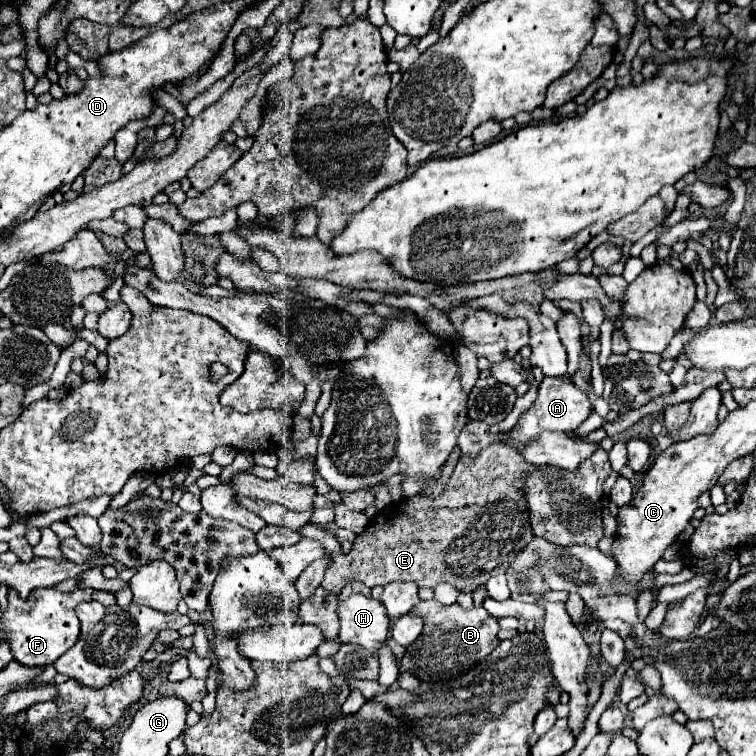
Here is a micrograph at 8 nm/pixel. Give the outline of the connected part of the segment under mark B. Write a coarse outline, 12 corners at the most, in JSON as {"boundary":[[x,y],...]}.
{"boundary":[[419,602],[401,672],[445,682],[501,642],[485,608]]}

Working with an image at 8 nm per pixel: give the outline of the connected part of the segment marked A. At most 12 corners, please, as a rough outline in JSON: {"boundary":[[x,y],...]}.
{"boundary":[[545,378],[509,430],[517,452],[541,432],[573,432],[591,402],[573,382]]}

